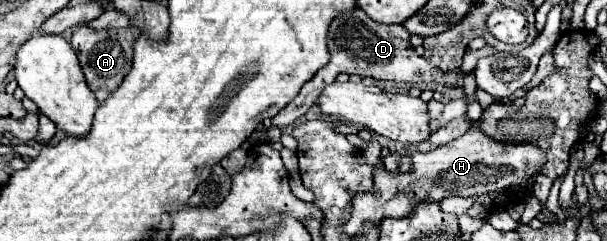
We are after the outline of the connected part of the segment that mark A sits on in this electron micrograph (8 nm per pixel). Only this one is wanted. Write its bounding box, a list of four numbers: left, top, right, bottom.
[71,25,139,103]

